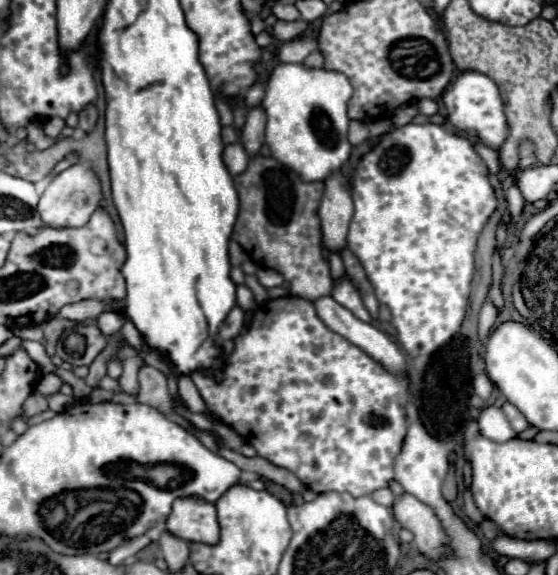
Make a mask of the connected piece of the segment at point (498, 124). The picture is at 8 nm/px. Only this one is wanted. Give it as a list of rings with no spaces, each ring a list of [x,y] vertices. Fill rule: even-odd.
[[[464,71],[460,73],[442,93],[442,105],[446,111],[448,123],[454,127],[458,135],[466,135],[476,143],[482,143],[494,151],[498,151],[510,133],[508,119],[504,113],[504,103],[500,97],[498,85],[478,71]]]

